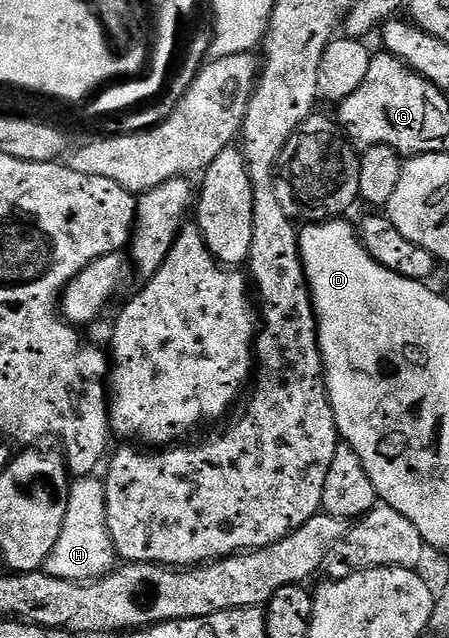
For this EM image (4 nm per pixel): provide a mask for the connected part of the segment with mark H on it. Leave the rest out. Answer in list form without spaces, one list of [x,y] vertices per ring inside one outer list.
[[[94,475],[79,477],[71,484],[64,527],[60,531],[60,539],[56,539],[56,547],[52,547],[52,555],[48,555],[44,566],[45,572],[54,577],[85,583],[97,581],[115,568],[114,543],[106,522],[106,487],[96,478]]]

